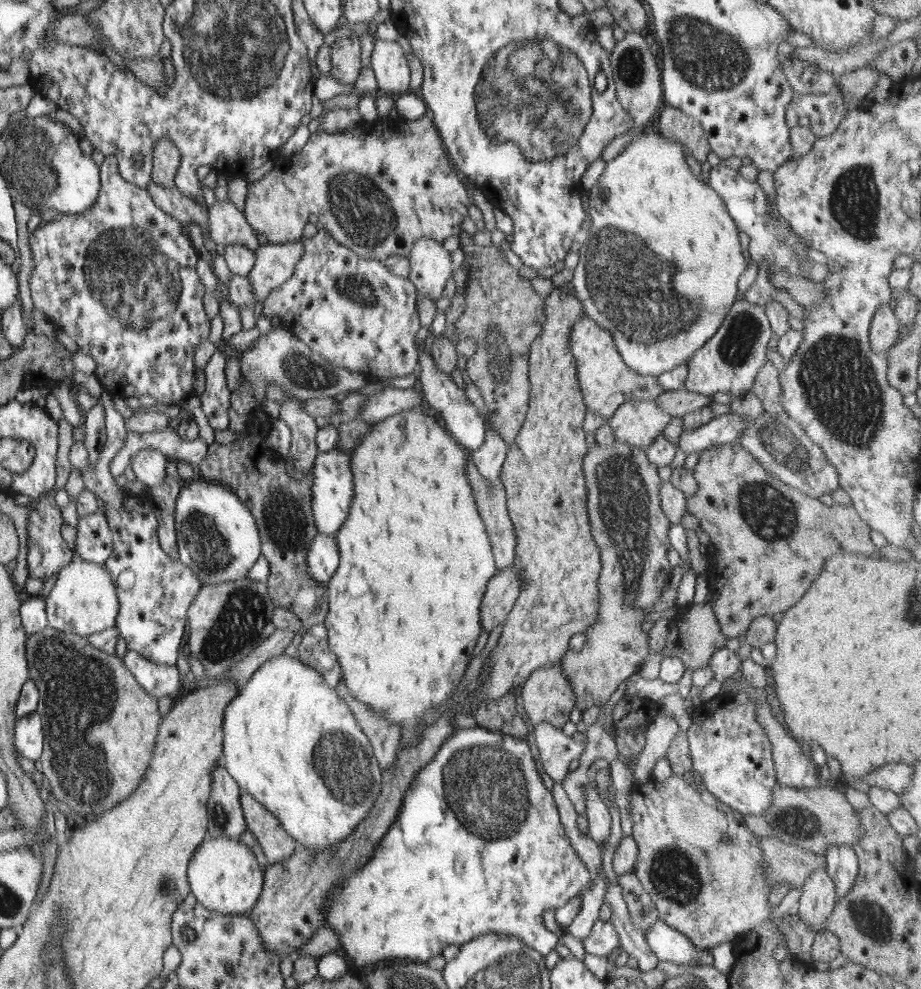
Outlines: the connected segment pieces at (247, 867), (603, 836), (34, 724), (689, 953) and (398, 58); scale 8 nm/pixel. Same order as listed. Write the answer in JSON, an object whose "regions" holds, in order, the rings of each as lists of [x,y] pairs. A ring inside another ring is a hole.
{"regions":[[[[207,835],[194,851],[187,868],[191,893],[202,906],[220,914],[248,913],[256,904],[264,886],[265,871],[260,868],[252,851],[240,839]]],[[[589,782],[586,786],[586,814],[589,822],[589,833],[597,844],[603,844],[610,838],[610,830],[612,830],[612,820],[610,811],[600,799],[598,788],[593,788]]],[[[37,712],[17,720],[14,726],[14,746],[18,754],[32,761],[40,761],[42,756],[42,740],[45,740],[45,730],[42,730],[44,720]]],[[[657,920],[644,936],[659,961],[679,965],[691,962],[702,966],[713,965],[714,958],[709,950],[696,949],[688,937],[668,927],[664,921]]],[[[377,39],[371,56],[378,94],[404,94],[410,91],[411,70],[407,56],[397,41]]]]}

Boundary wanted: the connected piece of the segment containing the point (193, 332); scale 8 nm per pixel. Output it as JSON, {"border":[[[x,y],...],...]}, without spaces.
{"border":[[[112,155],[105,157],[101,168],[102,189],[100,197],[94,203],[94,207],[86,213],[78,215],[62,215],[53,222],[42,227],[38,226],[29,237],[29,247],[34,260],[34,267],[30,273],[29,287],[34,306],[42,311],[56,329],[65,332],[72,340],[76,341],[80,351],[89,354],[95,360],[95,376],[101,382],[101,386],[112,397],[119,396],[122,399],[150,395],[156,401],[166,404],[178,405],[185,398],[193,396],[195,364],[194,355],[200,342],[208,339],[210,334],[210,322],[203,306],[205,295],[204,285],[196,273],[196,262],[199,256],[194,248],[183,224],[171,215],[166,214],[154,204],[150,192],[146,187],[135,186],[126,182],[120,174],[117,158]]]}

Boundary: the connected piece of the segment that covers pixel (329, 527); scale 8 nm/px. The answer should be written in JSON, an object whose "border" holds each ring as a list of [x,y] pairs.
{"border":[[[336,450],[318,453],[314,460],[313,485],[311,488],[312,510],[318,533],[335,536],[348,518],[351,502],[354,496],[354,481],[351,467],[351,458]]]}

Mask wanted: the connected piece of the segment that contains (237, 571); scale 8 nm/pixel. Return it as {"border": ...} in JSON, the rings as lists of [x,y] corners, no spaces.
{"border":[[[196,476],[184,481],[175,503],[178,560],[191,568],[202,584],[246,577],[260,558],[261,538],[253,514],[238,495],[217,481]]]}

